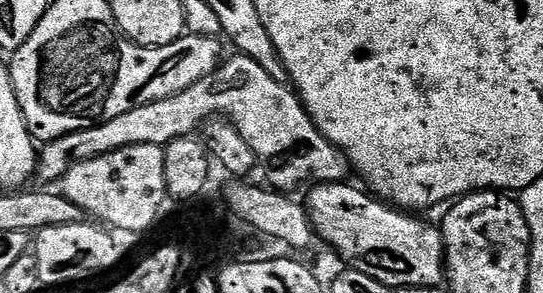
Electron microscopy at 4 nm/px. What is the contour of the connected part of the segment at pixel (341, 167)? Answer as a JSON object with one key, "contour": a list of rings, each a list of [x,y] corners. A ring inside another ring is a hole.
{"contour":[[[239,53],[233,57],[227,57],[210,74],[184,88],[184,92],[137,106],[112,120],[45,143],[38,155],[37,177],[42,177],[46,184],[57,183],[77,162],[104,156],[125,146],[152,144],[164,148],[176,138],[193,135],[207,118],[221,116],[244,136],[255,159],[266,161],[265,181],[273,189],[295,192],[301,186],[309,188],[347,181],[352,174],[350,161],[318,131],[297,93],[287,83],[272,80],[256,60]]]}

